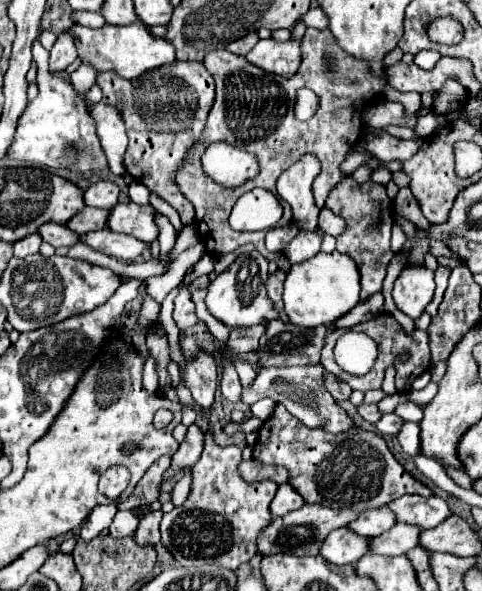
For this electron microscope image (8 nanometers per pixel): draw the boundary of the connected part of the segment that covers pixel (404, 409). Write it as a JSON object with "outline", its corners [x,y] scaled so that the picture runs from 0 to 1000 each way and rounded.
{"outline":[[[851,679],[830,682],[830,685],[817,692],[817,699],[822,699],[826,706],[834,706],[838,712],[859,712],[859,716],[867,716],[867,712],[876,709],[876,689],[867,689],[867,685],[851,682]]]}

